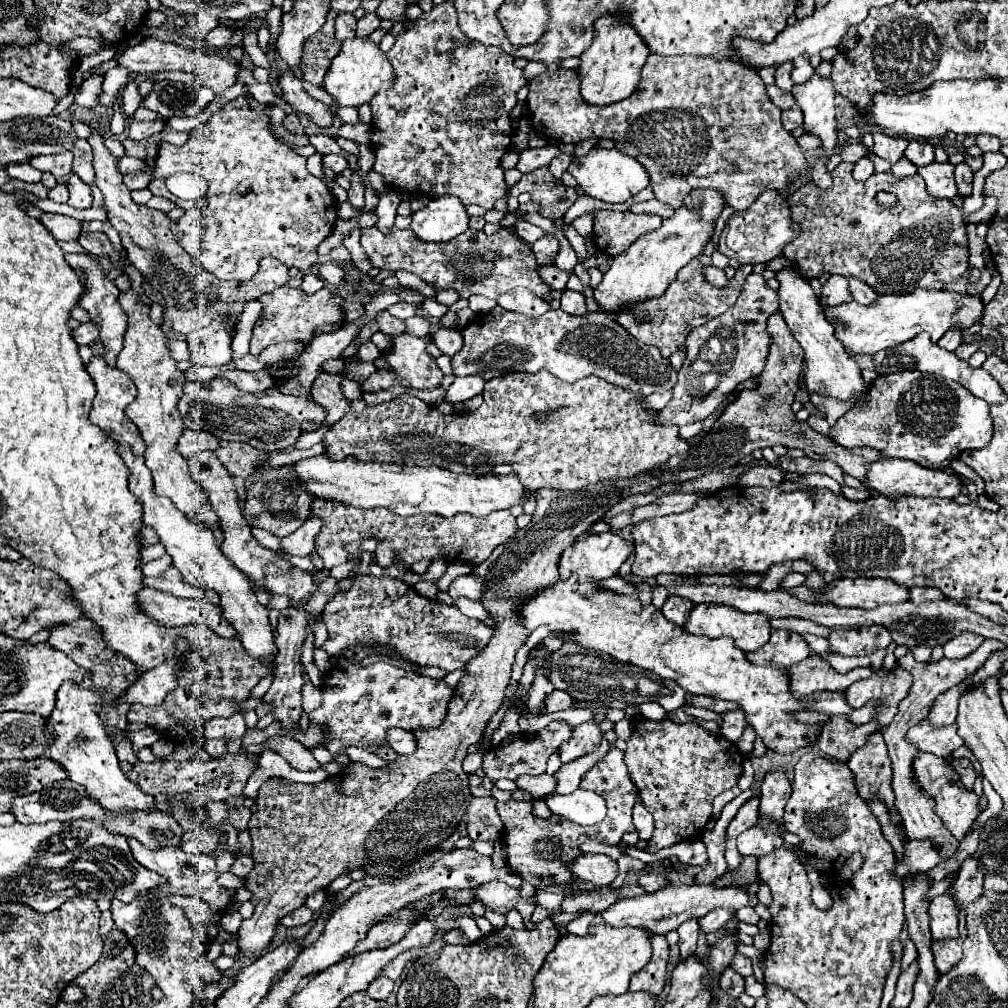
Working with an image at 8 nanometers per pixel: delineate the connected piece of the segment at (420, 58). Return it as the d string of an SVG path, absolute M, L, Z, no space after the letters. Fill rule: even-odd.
M452 1L434 5L434 9L430 13L422 13L420 19L412 21L410 25L406 25L406 33L396 37L394 47L386 53L388 61L392 63L394 71L396 71L396 81L394 87L387 91L379 91L378 95L370 101L372 107L372 149L376 153L376 163L374 163L374 171L384 175L386 183L398 189L406 189L410 193L422 193L422 195L432 195L432 197L440 197L440 195L456 195L464 205L480 205L484 209L492 209L494 203L502 197L506 197L506 183L504 183L504 169L500 167L500 159L502 155L510 149L510 141L512 141L512 125L510 125L510 111L516 105L516 93L520 87L528 85L522 69L514 67L514 57L510 57L508 53L502 53L502 49L494 49L494 47L486 47L480 41L468 39L462 29L458 27L458 17L456 17L456 9Z

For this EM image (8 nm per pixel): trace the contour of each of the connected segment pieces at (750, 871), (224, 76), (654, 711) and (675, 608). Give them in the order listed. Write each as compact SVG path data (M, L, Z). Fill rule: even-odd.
M744 857L742 865L738 867L738 873L724 873L716 885L726 887L726 885L738 885L738 887L748 887L756 883L756 873L758 871L758 859L756 857Z
M144 39L140 45L124 47L118 59L120 67L126 67L134 73L156 73L156 71L184 71L184 73L194 73L200 85L206 85L214 93L222 93L228 87L236 83L236 73L238 73L238 63L232 59L224 59L218 53L204 53L204 51L194 51L188 47L180 47L174 43L158 41L158 39Z
M654 701L637 705L637 708L643 713L643 717L646 719L660 720L667 717L664 708Z
M670 595L670 597L666 599L666 603L662 605L662 613L664 613L664 617L666 617L668 621L676 623L676 625L686 623L686 617L690 615L690 609L694 607L692 601L688 601L688 599L682 601L682 599L686 599L686 597Z

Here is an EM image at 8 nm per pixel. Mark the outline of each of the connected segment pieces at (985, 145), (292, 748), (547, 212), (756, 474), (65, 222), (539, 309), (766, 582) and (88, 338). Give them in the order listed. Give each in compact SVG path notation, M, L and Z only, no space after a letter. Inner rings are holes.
M986 133L976 135L976 145L978 145L984 153L988 153L988 151L1000 151L1000 141L998 141L998 137L990 137L990 135L986 135Z
M270 737L266 741L266 747L270 747L272 751L276 751L278 755L282 755L294 769L300 769L300 771L316 771L320 767L320 763L314 759L312 751L306 749L302 743L298 743L294 739Z
M540 171L522 175L520 183L510 191L510 195L517 197L520 193L530 193L532 201L540 207L540 215L552 221L558 221L578 197L578 191L574 187L566 187L552 173Z
M750 467L748 473L740 479L742 487L776 487L784 479L784 473L776 467Z
M42 213L40 223L52 233L52 237L64 239L64 241L78 239L80 229L82 229L82 223L78 219L64 217L64 215L54 215L54 213Z
M522 287L510 289L510 293L504 293L504 295L498 299L498 305L500 305L502 309L516 311L516 313L522 313L522 315L526 315L526 317L540 317L542 313L546 313L546 311L550 309L546 301L542 301L542 299L536 297L532 291L522 289Z
M784 561L784 563L776 563L776 565L770 565L770 569L766 571L764 579L760 581L758 589L762 591L774 591L780 587L780 583L786 573L792 573L792 571L800 571L800 573L808 573L808 571L814 571L814 567L806 561Z
M84 323L72 331L72 337L78 345L90 345L98 339L98 329L94 329L94 325L90 325L90 323Z

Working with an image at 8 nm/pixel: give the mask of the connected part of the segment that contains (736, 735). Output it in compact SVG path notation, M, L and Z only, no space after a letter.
M736 709L736 711L724 711L720 713L722 715L722 723L720 723L720 735L726 737L728 741L738 741L742 737L742 731L744 727L748 725L746 723L746 717L742 713L742 709Z

